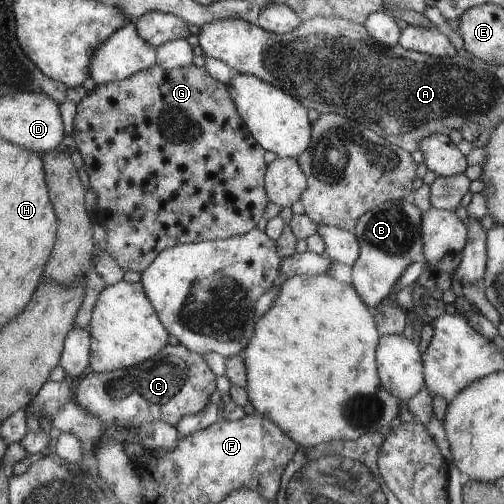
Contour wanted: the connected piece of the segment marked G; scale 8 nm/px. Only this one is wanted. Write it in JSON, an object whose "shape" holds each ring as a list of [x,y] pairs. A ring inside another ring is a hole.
{"shape":[[[193,63],[174,69],[164,69],[154,64],[147,69],[135,71],[132,75],[113,81],[95,85],[76,104],[76,113],[72,122],[72,138],[75,148],[82,156],[83,168],[87,173],[89,187],[96,194],[97,208],[101,214],[100,226],[105,229],[105,250],[115,260],[123,272],[143,272],[152,260],[164,250],[179,243],[198,243],[215,239],[226,239],[235,235],[245,234],[259,226],[259,218],[263,208],[267,206],[267,197],[263,192],[263,172],[267,170],[263,160],[261,146],[252,138],[245,127],[244,118],[237,112],[228,89],[223,83],[211,78],[204,67],[195,67]]]}

